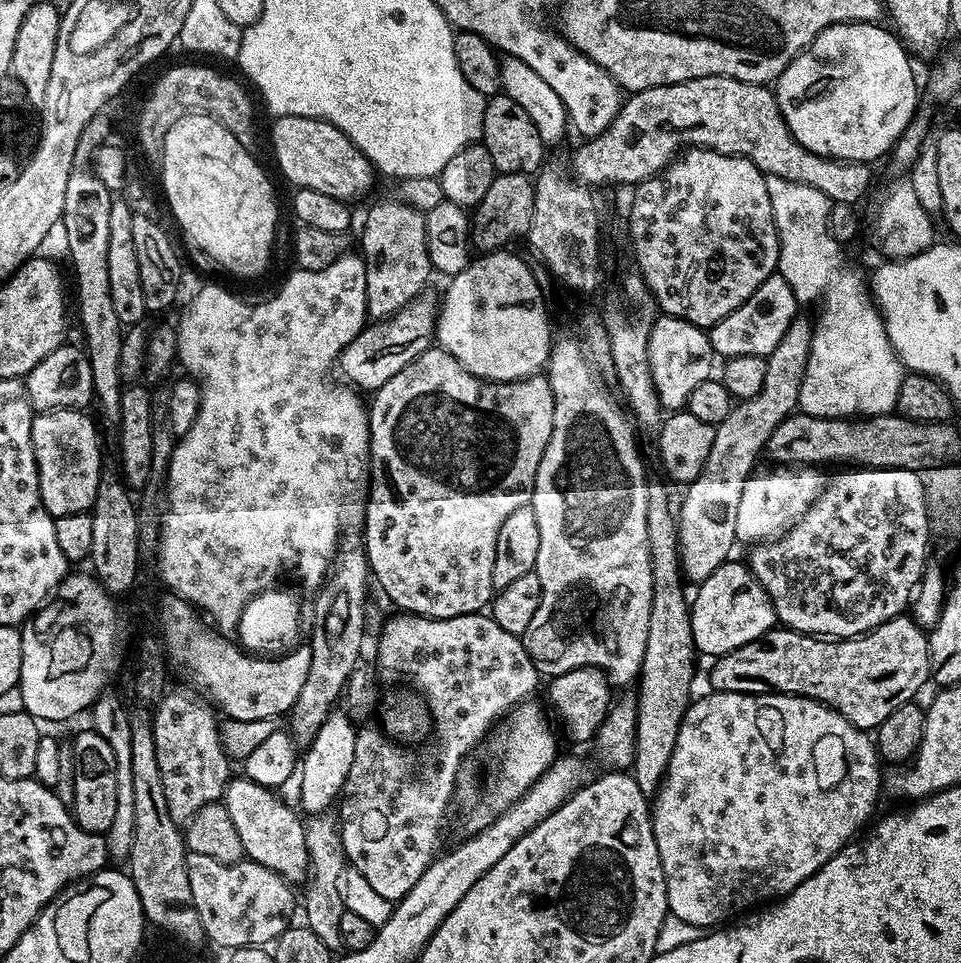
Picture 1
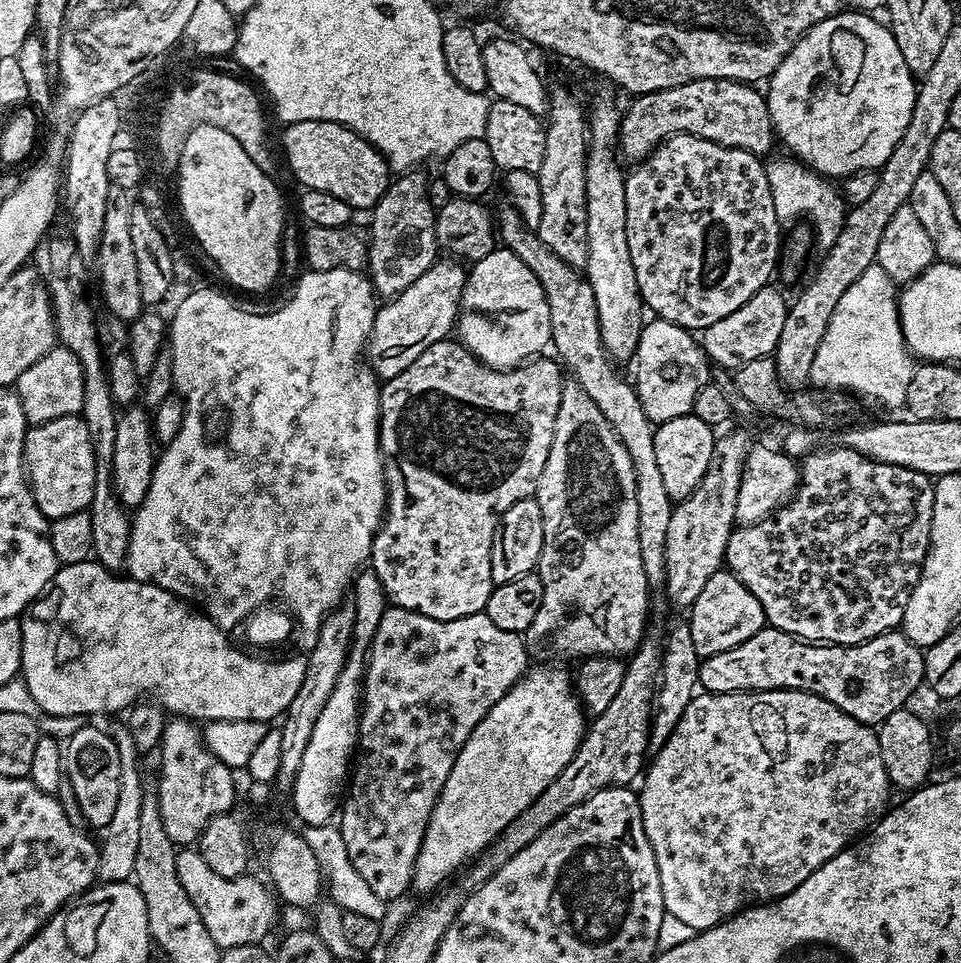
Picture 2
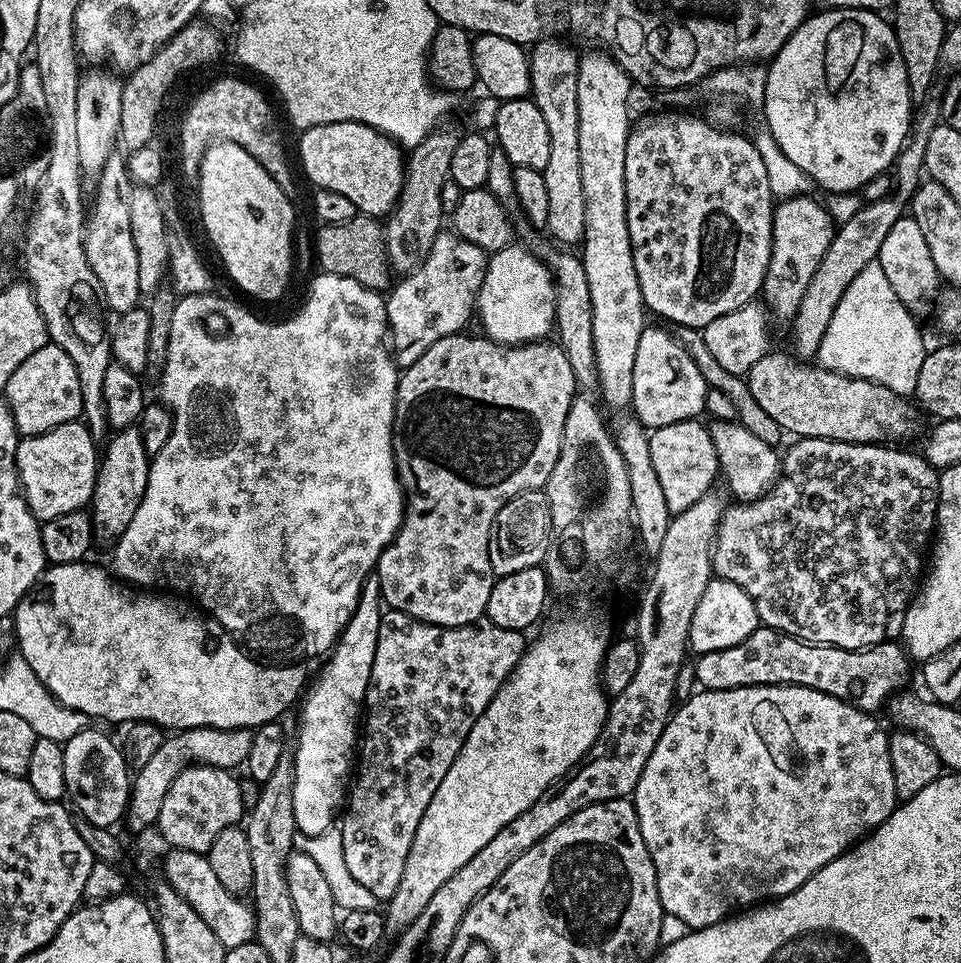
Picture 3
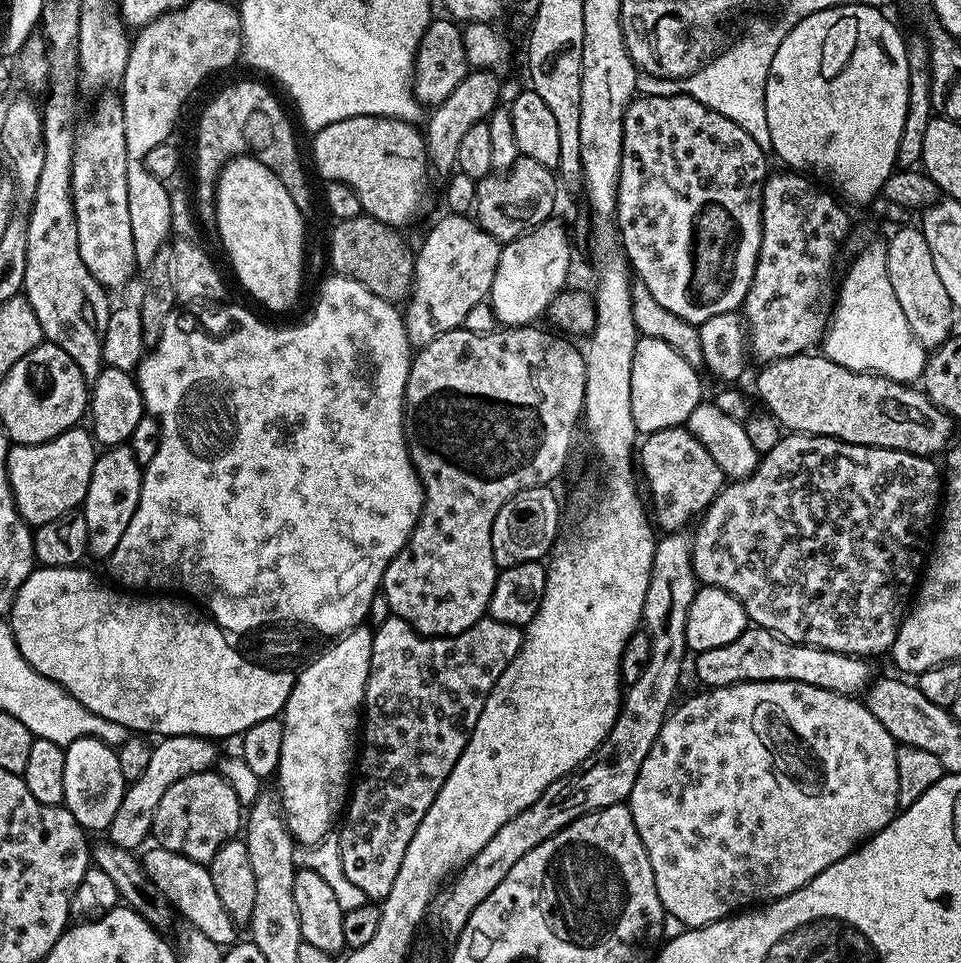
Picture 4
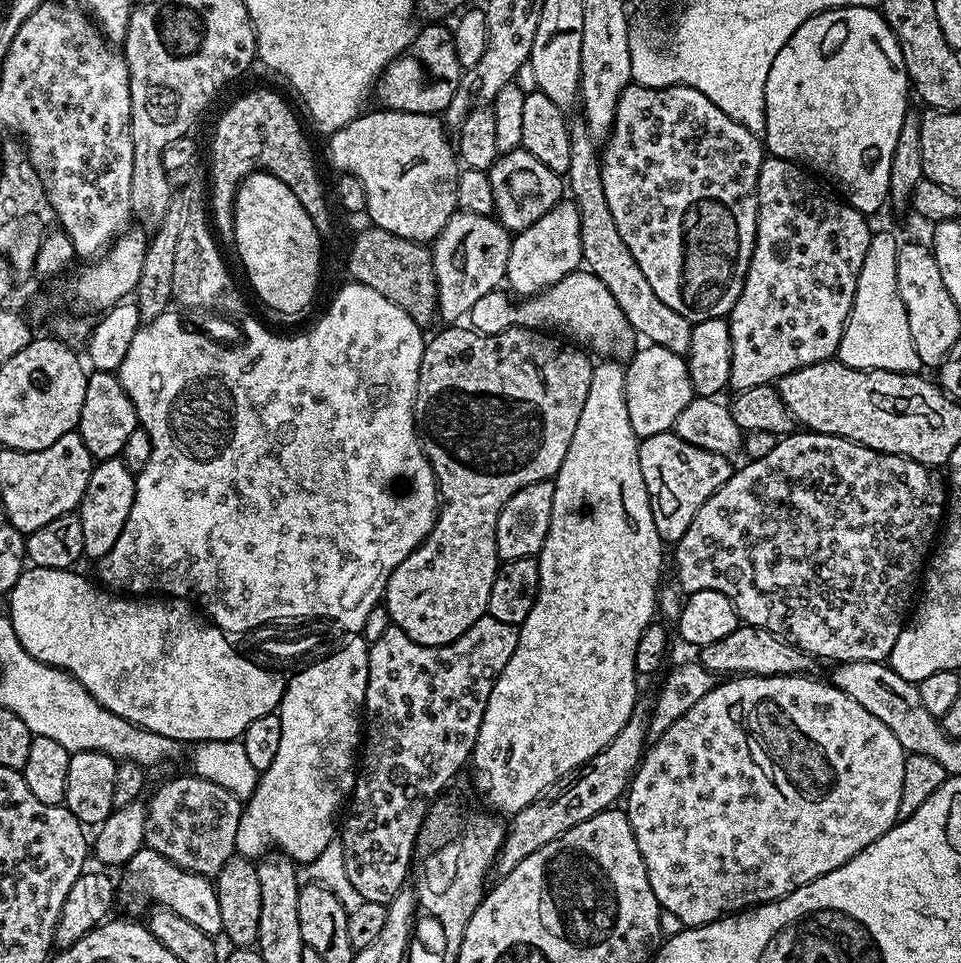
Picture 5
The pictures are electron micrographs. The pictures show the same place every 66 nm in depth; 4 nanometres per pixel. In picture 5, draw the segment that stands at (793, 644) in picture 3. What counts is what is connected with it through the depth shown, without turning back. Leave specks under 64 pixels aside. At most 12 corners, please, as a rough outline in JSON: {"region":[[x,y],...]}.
{"region":[[744,624],[699,649],[717,677],[795,676],[814,660]]}

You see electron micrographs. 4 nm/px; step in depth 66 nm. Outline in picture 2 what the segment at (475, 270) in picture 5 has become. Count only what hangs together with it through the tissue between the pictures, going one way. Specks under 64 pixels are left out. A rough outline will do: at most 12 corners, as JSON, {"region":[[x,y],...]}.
{"region":[[440,258],[381,303],[366,360],[394,378],[457,327],[468,272]]}

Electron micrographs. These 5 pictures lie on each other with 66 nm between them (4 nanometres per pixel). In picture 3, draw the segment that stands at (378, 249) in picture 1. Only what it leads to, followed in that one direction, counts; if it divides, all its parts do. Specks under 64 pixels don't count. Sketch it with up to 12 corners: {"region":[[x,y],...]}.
{"region":[[437,130],[406,156],[383,221],[388,267],[430,254],[446,213],[457,133]]}

